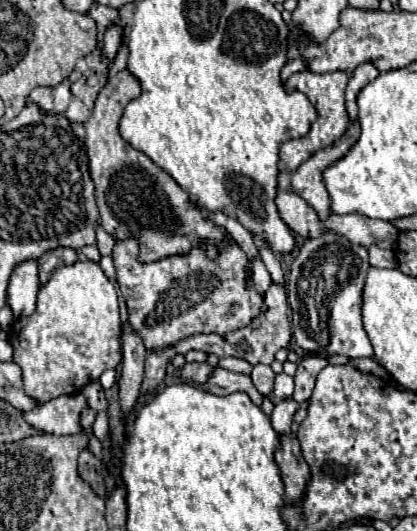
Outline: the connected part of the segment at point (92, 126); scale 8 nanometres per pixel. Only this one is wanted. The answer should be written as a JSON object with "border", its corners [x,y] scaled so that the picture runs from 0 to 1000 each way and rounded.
{"border":[[[295,130],[295,134],[261,145],[252,164],[233,179],[218,220],[204,228],[204,243],[209,243],[204,266],[209,266],[213,318],[218,318],[218,333],[228,341],[228,371],[233,371],[233,386],[237,386],[237,397],[242,397],[242,424],[276,450],[329,450],[329,458],[333,458],[333,492],[343,492],[343,495],[381,492],[381,488],[396,488],[396,484],[410,484],[410,480],[448,480],[468,465],[487,465],[501,488],[520,488],[525,461],[535,454],[554,454],[554,443],[535,427],[520,427],[506,412],[496,412],[492,394],[477,390],[448,367],[448,360],[439,360],[420,345],[420,337],[405,326],[396,326],[386,315],[376,315],[348,288],[319,281],[285,254],[285,228],[290,228],[295,205],[305,202],[309,190],[329,186],[333,179],[338,179],[338,160],[333,160],[329,145],[314,141],[305,130]]]}

